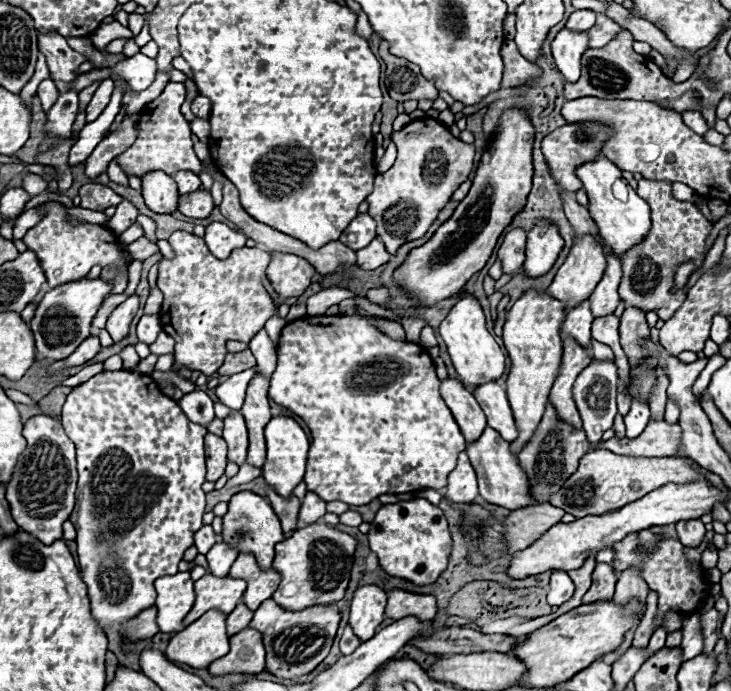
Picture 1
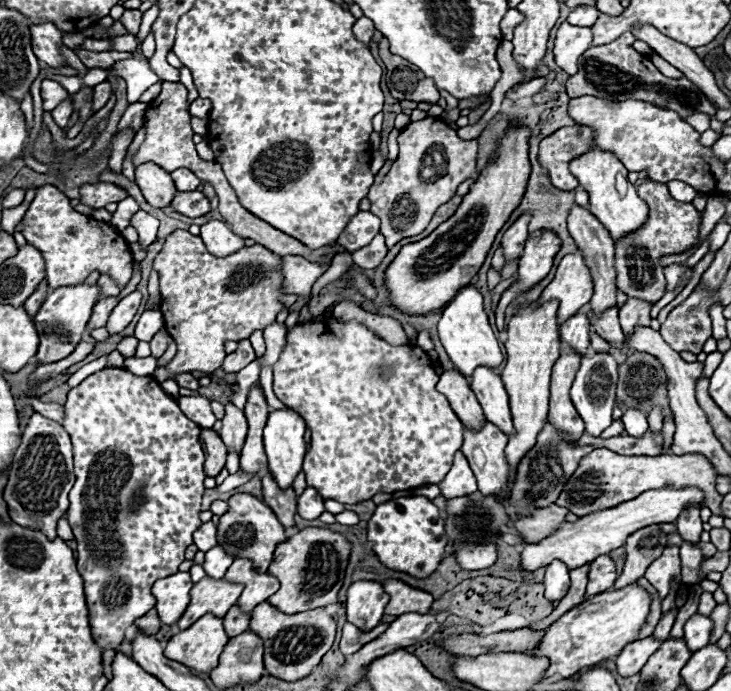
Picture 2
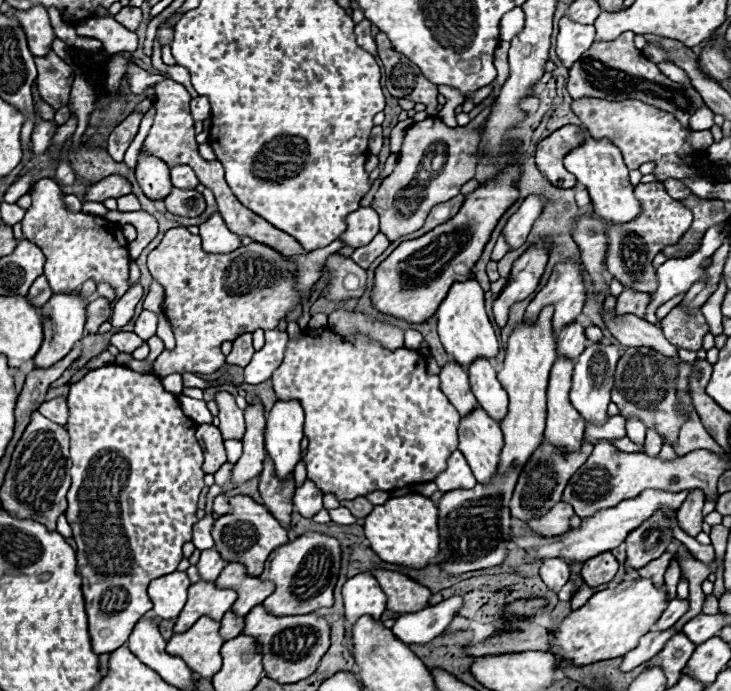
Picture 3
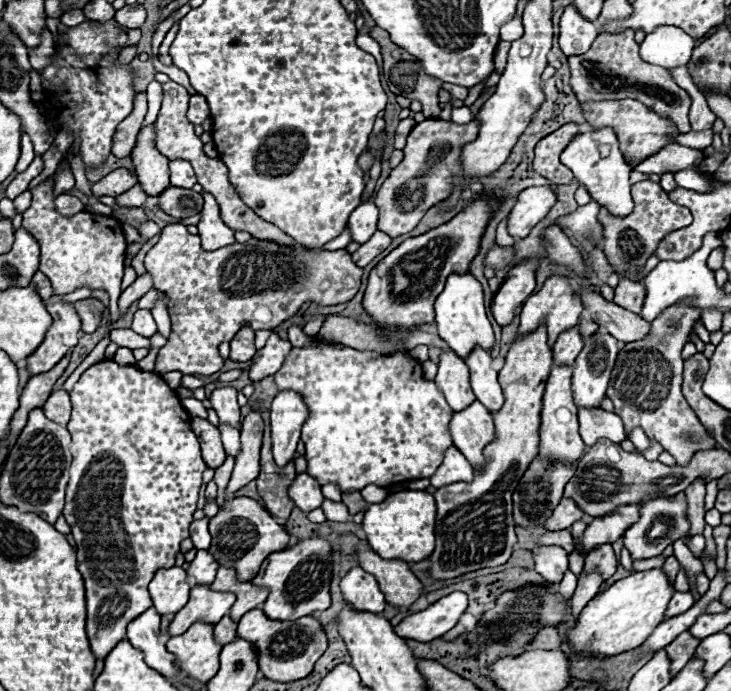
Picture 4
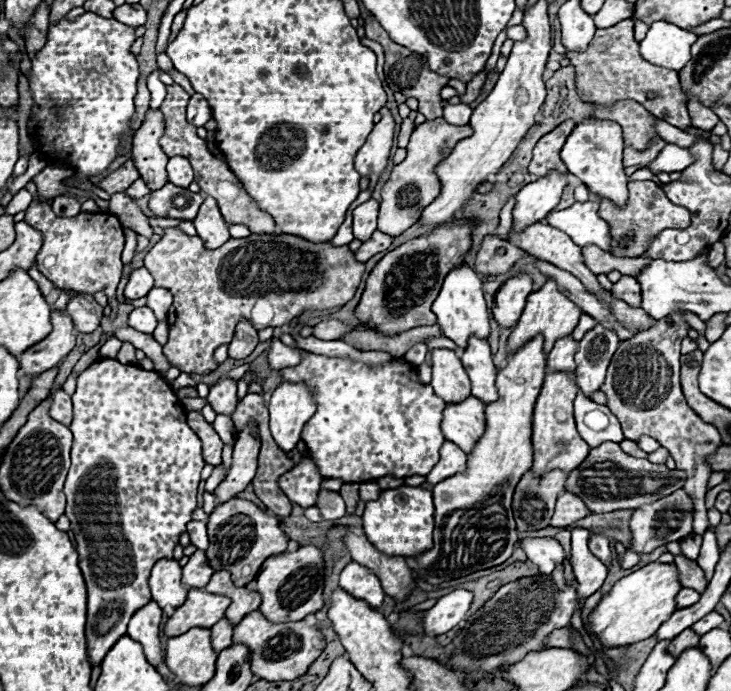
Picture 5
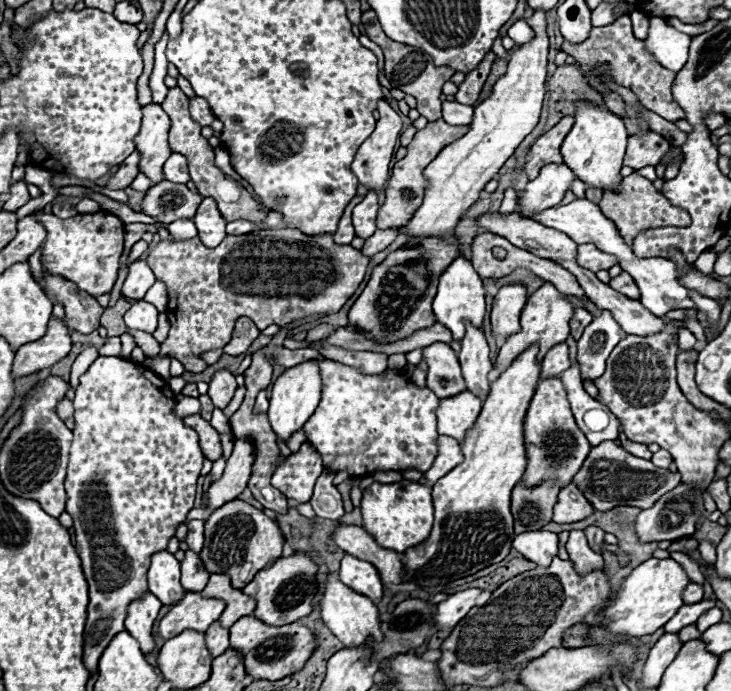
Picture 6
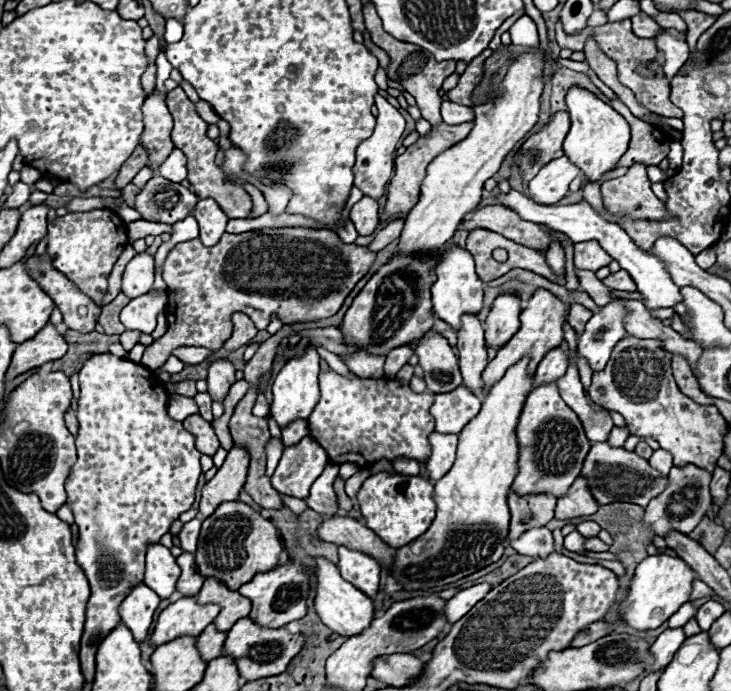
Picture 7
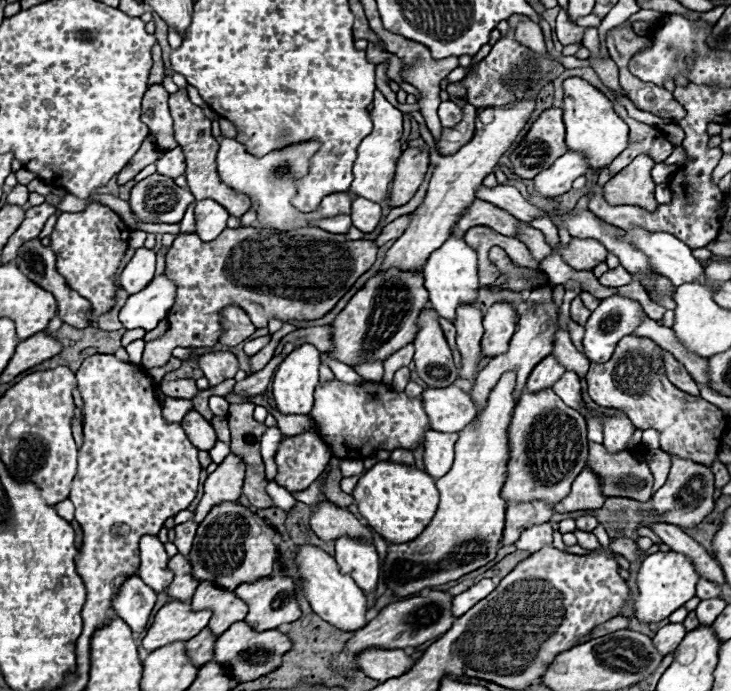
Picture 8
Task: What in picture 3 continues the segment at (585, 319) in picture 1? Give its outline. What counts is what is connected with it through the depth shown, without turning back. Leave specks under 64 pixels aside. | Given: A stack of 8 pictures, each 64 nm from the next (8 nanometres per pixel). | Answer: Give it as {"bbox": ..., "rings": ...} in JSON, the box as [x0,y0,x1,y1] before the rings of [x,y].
{"bbox":[558,320,586,358],"rings":[[[576,320],[562,328],[558,334],[558,356],[564,358],[578,358],[586,350],[586,334],[584,326]]]}

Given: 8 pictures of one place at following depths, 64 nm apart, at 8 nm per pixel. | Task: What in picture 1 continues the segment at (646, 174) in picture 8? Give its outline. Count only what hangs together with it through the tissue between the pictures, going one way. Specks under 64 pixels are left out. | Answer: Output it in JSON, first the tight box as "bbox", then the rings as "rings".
{"bbox":[620,180,712,318],"rings":[[[638,180],[638,194],[652,208],[652,228],[648,236],[628,250],[622,258],[622,282],[620,282],[620,298],[626,306],[640,306],[644,312],[662,312],[666,310],[666,318],[672,318],[676,310],[682,306],[688,286],[674,290],[674,276],[684,262],[694,262],[694,272],[702,268],[708,246],[706,238],[712,232],[712,222],[704,218],[704,214],[692,202],[682,202],[672,196],[672,182],[668,180]]]}

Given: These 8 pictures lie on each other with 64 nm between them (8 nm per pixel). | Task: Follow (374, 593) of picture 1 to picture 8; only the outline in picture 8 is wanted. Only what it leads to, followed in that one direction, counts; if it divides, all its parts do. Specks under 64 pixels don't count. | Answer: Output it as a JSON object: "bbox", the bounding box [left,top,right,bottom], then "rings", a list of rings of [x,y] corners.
{"bbox":[336,538,380,592],"rings":[[[338,538],[336,540],[336,562],[342,574],[350,574],[350,578],[364,590],[372,592],[378,582],[380,562],[374,546],[368,546],[358,540]]]}

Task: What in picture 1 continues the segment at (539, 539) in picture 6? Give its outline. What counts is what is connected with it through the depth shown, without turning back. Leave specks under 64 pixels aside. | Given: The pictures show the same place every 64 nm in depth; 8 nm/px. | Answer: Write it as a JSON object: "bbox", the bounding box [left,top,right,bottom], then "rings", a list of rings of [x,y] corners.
{"bbox":[548,570,574,606],"rings":[[[552,570],[550,588],[548,588],[550,606],[562,606],[572,598],[572,594],[574,594],[574,584],[568,578],[568,574],[564,570]]]}

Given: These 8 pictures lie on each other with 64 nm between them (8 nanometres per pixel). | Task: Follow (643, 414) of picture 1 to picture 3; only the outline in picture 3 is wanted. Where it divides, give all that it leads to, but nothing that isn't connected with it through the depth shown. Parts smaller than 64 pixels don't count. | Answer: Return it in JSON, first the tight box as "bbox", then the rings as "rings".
{"bbox":[626,418,646,442],"rings":[[[628,418],[626,420],[626,430],[628,430],[628,438],[632,442],[644,442],[644,438],[646,438],[646,426],[644,426],[642,420]]]}

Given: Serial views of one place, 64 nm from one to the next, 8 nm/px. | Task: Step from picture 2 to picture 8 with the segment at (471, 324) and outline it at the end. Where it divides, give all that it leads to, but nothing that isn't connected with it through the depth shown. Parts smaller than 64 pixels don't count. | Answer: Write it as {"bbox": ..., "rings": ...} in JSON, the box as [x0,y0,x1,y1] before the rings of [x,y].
{"bbox":[424,236,478,322],"rings":[[[454,236],[446,240],[438,250],[430,254],[424,266],[424,278],[426,278],[426,290],[430,294],[430,304],[438,312],[438,316],[454,322],[456,306],[462,304],[476,304],[478,300],[478,268],[476,268],[476,252],[464,242]]]}

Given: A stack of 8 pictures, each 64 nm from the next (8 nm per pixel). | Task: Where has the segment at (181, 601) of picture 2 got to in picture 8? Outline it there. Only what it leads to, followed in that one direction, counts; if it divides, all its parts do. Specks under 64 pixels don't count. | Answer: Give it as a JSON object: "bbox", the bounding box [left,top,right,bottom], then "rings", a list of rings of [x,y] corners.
{"bbox":[140,536,174,592],"rings":[[[144,536],[140,540],[140,578],[156,592],[166,592],[174,578],[168,560],[170,556],[156,536]]]}

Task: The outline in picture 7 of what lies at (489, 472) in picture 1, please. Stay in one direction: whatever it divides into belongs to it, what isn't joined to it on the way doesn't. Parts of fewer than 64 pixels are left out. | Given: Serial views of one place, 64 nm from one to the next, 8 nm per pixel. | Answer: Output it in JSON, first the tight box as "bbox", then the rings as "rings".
{"bbox":[430,386,480,434],"rings":[[[460,386],[446,394],[434,394],[430,414],[436,420],[436,432],[460,434],[462,428],[480,412],[480,398]]]}

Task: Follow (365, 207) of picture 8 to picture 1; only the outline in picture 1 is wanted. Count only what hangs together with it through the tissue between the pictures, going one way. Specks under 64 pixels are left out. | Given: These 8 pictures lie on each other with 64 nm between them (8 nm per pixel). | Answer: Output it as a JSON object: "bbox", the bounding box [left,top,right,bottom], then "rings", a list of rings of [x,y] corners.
{"bbox":[340,214,376,250],"rings":[[[358,214],[350,222],[350,226],[342,232],[340,242],[352,250],[360,250],[360,248],[368,246],[368,242],[372,242],[372,238],[376,238],[376,222],[368,214]]]}

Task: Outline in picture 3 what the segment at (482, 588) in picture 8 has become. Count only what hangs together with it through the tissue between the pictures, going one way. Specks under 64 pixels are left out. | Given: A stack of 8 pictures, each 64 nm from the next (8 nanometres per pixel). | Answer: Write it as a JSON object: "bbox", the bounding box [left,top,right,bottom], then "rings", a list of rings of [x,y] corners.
{"bbox":[392,596,462,644],"rings":[[[452,596],[438,606],[428,606],[412,614],[402,614],[396,618],[392,634],[406,644],[426,644],[448,628],[460,606],[462,600],[458,596]]]}

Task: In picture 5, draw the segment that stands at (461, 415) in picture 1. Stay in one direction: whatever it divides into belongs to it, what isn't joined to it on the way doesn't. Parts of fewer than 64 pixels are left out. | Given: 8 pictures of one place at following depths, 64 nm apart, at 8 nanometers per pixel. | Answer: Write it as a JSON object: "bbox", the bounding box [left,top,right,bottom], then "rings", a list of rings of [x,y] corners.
{"bbox":[430,350,470,402],"rings":[[[432,350],[432,382],[430,386],[444,402],[462,402],[470,394],[470,380],[464,364],[454,350]]]}

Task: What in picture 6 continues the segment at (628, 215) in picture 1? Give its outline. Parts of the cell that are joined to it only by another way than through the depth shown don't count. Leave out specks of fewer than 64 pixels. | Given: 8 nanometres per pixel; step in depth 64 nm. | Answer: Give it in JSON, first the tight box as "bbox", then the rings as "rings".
{"bbox":[562,102,628,192],"rings":[[[578,102],[576,104],[576,122],[572,130],[568,132],[564,144],[562,144],[562,158],[566,166],[572,168],[576,178],[580,178],[586,186],[598,188],[602,192],[606,190],[616,190],[620,192],[620,168],[622,168],[622,158],[626,152],[628,144],[628,134],[624,122],[608,112],[606,108],[600,106],[590,106],[588,102]]]}

